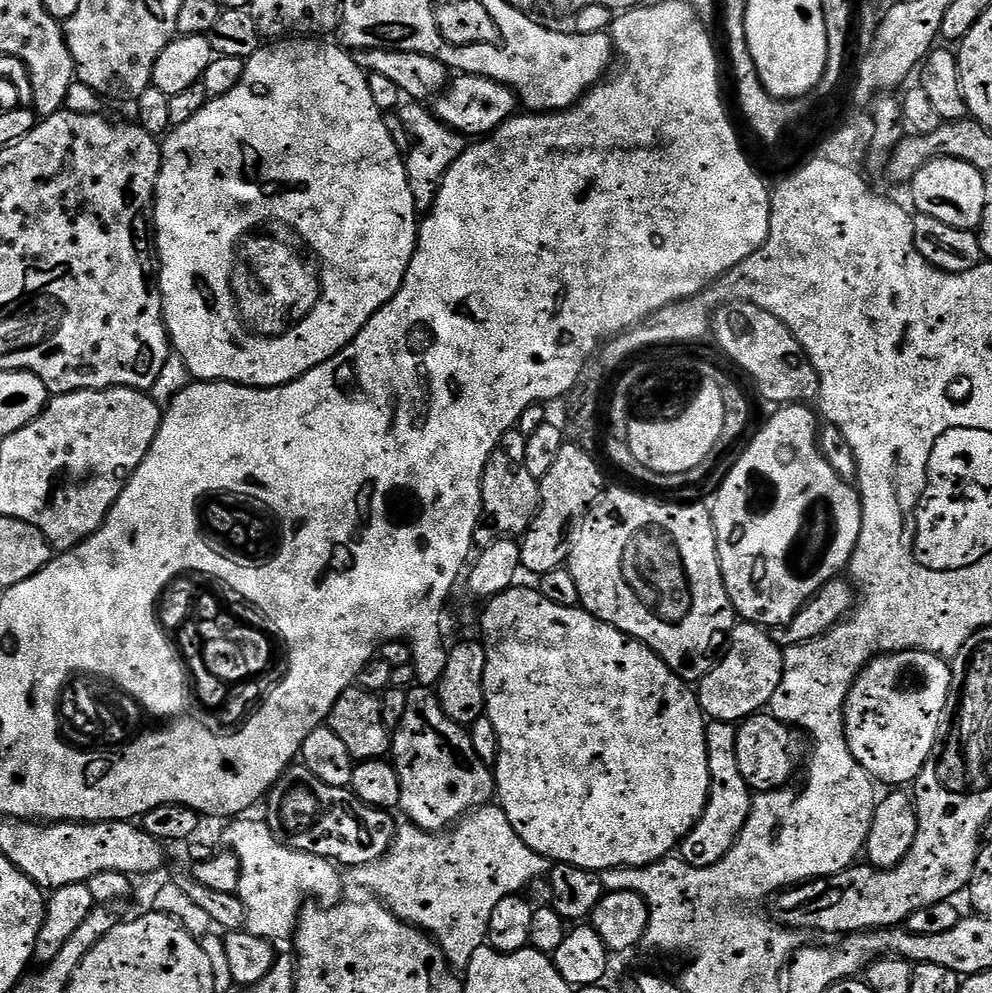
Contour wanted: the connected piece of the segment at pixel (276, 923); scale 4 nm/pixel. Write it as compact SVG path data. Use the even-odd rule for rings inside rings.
M236 818L229 823L232 825L228 828L228 840L240 863L238 895L248 914L246 928L255 936L281 942L295 933L300 909L309 898L315 898L324 906L331 906L341 899L341 869L321 856L289 848L263 819L244 819L248 818Z

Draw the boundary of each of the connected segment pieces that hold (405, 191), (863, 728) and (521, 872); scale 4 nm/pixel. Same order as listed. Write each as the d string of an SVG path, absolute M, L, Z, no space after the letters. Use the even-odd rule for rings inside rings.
M280 38L275 42L265 43L254 55L248 57L242 74L242 82L238 82L238 86L234 86L230 94L222 94L209 99L208 104L202 106L202 110L198 110L194 118L190 118L190 122L175 125L168 135L163 137L154 205L154 239L160 269L160 297L164 299L164 325L168 328L171 347L175 355L181 356L186 362L189 377L197 381L244 384L248 388L281 388L283 384L297 380L302 374L314 370L314 366L322 366L322 362L340 353L362 331L366 322L370 322L370 318L374 318L374 314L378 314L382 306L386 306L395 298L398 290L404 285L406 270L412 261L418 235L418 209L414 202L414 194L410 190L408 166L402 155L402 149L394 146L394 138L390 138L390 130L386 130L385 113L381 112L380 107L374 102L374 94L370 94L369 73L357 66L351 51L345 50L339 43L338 45L324 43L328 42L320 38Z
M917 648L905 652L886 652L862 669L844 703L844 733L850 754L854 754L857 762L872 775L873 781L881 785L908 786L918 779L930 758L932 747L936 745L938 726L944 718L951 689L951 663L945 657Z
M495 803L485 804L469 812L455 826L442 832L423 832L411 822L405 825L405 828L404 825L397 827L391 850L371 865L372 877L368 884L394 915L408 924L423 928L439 944L453 968L467 969L470 958L474 958L474 950L485 947L494 906L498 906L502 898L523 893L523 888L531 880L549 871L550 861L542 854L530 850L530 846L518 838L514 826L510 826L510 818L506 818L503 808Z

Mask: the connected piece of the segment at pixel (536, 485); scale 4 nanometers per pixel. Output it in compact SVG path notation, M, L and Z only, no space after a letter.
M518 430L507 432L505 436L497 442L490 458L486 462L486 470L482 474L482 527L477 531L475 543L481 549L486 549L496 540L505 538L520 538L528 531L528 527L534 522L534 518L540 509L540 482L530 474L526 467L526 442L527 436L523 436Z

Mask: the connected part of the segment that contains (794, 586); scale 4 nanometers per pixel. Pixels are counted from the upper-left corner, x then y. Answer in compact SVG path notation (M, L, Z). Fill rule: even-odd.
M785 404L777 407L776 412L760 428L760 433L748 444L748 449L736 460L736 465L728 472L728 477L720 484L716 497L710 500L712 521L716 531L716 545L718 546L718 558L724 585L728 591L728 597L732 599L732 607L736 609L737 617L749 624L759 624L765 629L771 630L790 623L802 605L808 603L823 584L837 579L840 572L849 567L852 555L858 546L858 534L862 530L862 506L860 505L859 491L853 485L847 484L838 474L834 474L834 466L826 462L826 458L820 449L818 435L817 413L811 412L808 404Z

